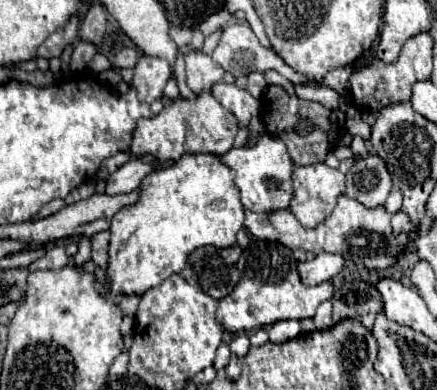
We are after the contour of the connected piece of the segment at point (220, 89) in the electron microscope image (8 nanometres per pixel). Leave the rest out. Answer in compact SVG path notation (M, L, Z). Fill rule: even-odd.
M215 83L211 89L213 97L227 107L231 113L235 113L235 117L239 119L239 125L247 125L251 121L251 117L255 117L259 113L259 101L247 91L247 89L239 89L235 83Z

